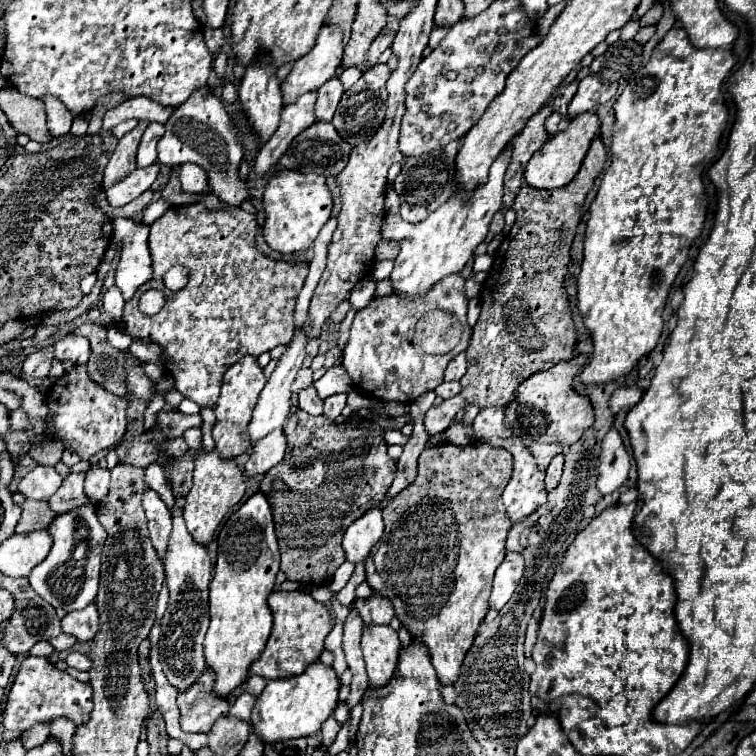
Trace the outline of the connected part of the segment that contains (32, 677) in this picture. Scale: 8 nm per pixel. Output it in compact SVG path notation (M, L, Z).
M28 655L22 661L16 681L8 693L2 725L4 729L28 729L34 723L52 721L54 717L60 715L66 715L76 725L80 725L88 721L90 711L92 711L92 687L88 683L70 677L66 671L58 671L46 657Z

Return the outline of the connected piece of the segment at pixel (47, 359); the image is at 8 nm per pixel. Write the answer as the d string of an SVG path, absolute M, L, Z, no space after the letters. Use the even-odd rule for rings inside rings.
M54 343L32 351L32 353L24 359L22 373L30 379L30 381L28 381L30 385L36 385L36 381L38 381L40 377L46 377L46 375L48 375L52 359L54 359Z

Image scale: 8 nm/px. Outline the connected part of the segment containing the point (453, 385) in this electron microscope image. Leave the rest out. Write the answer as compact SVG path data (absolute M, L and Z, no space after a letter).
M444 381L438 389L436 389L436 395L442 397L442 399L449 399L460 393L459 381Z

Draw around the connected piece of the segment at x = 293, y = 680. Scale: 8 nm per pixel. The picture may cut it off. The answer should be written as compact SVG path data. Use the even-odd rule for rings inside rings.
M320 661L312 663L302 675L274 679L266 685L262 695L254 703L252 731L264 745L314 735L320 731L322 723L334 713L338 705L338 689L340 685L334 669L322 665Z

